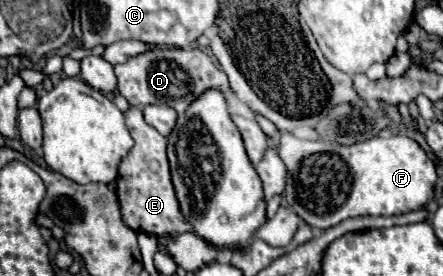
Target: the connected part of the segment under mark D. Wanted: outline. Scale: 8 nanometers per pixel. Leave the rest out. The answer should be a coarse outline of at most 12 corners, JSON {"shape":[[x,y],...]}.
{"shape":[[156,47],[114,65],[130,105],[184,113],[208,89],[230,95],[200,49]]}

